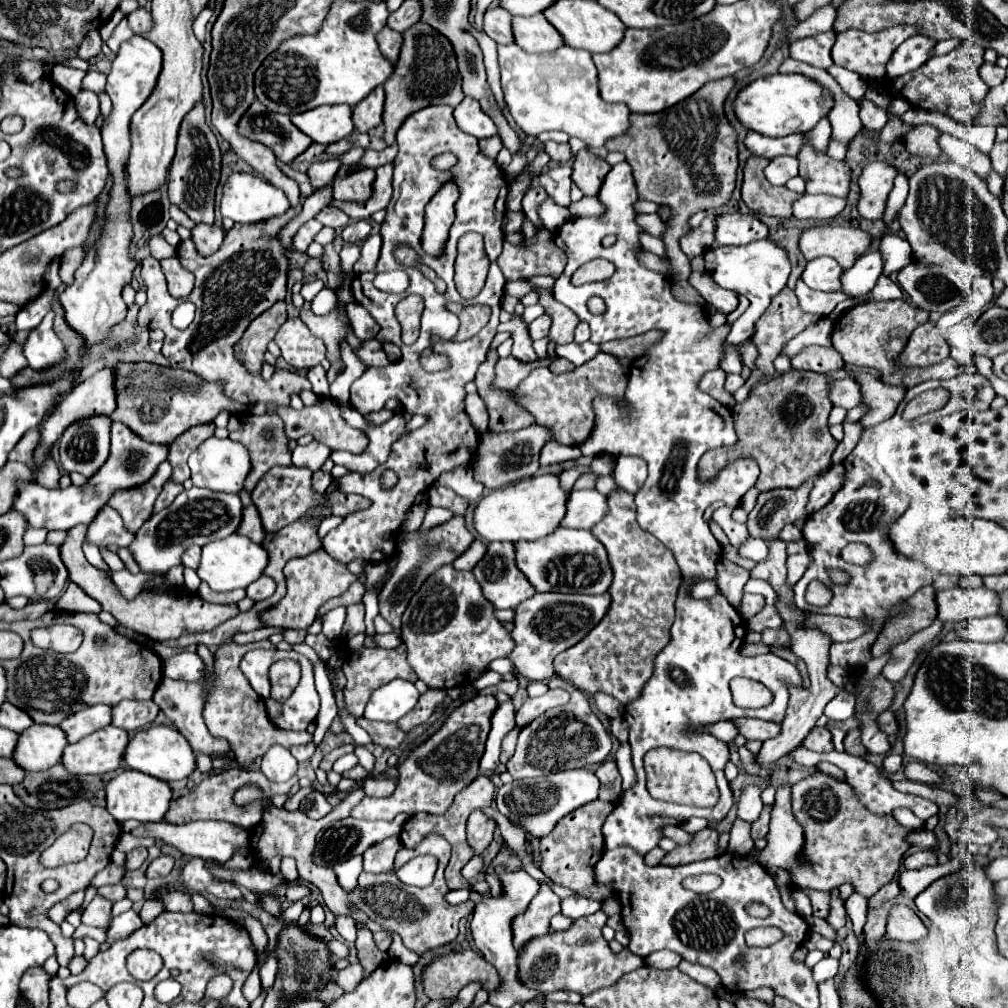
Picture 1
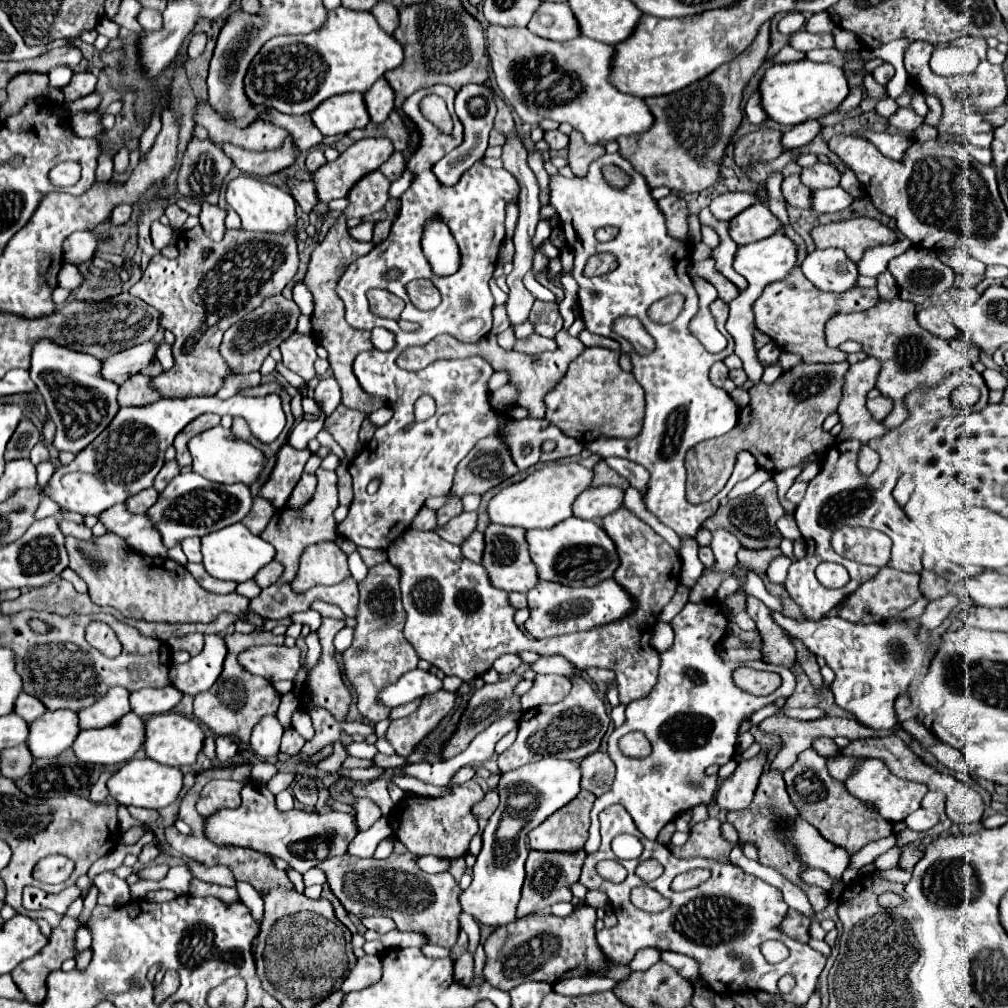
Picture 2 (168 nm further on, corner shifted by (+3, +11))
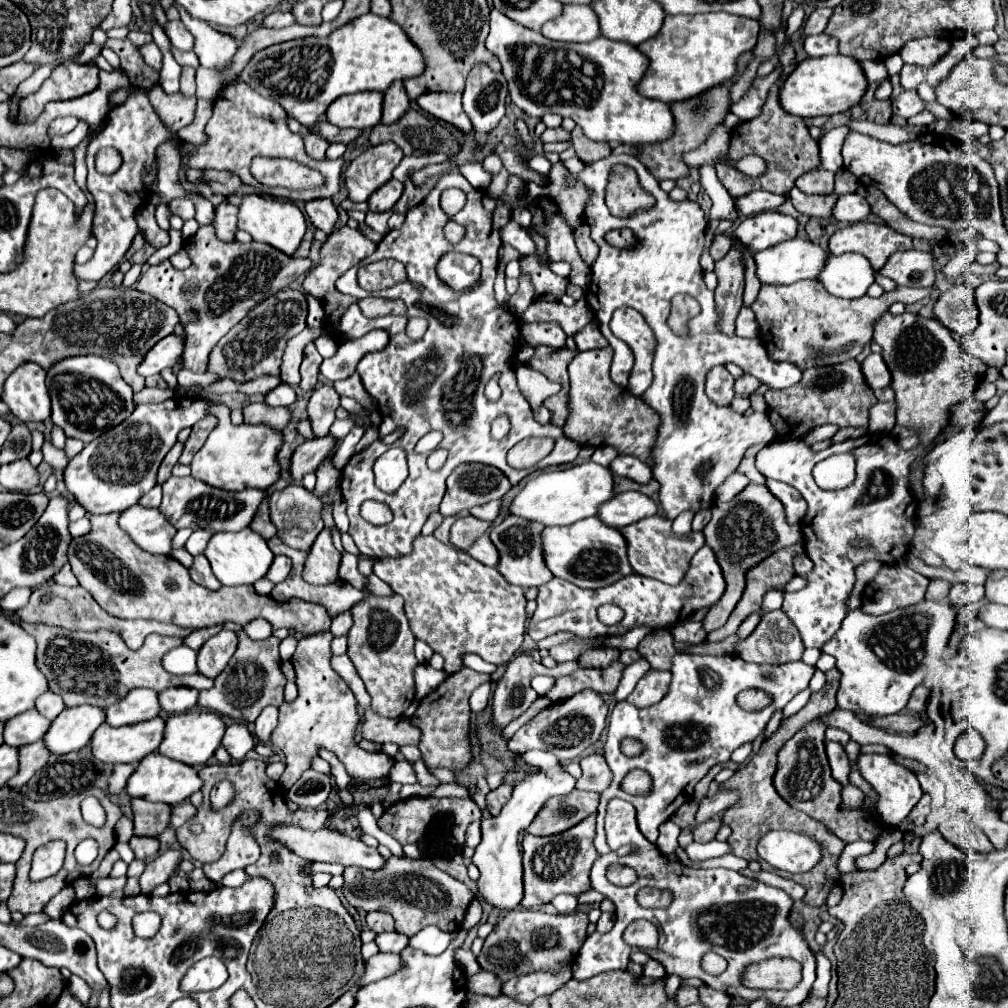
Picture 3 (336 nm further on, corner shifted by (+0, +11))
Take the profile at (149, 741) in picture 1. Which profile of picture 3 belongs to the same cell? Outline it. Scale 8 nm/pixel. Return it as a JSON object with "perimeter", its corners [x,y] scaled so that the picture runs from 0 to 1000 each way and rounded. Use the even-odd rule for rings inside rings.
{"perimeter":[[[192,704],[192,706],[175,708],[165,714],[165,726],[163,726],[163,734],[157,742],[157,746],[171,754],[183,756],[187,760],[202,760],[206,756],[206,752],[210,752],[214,742],[218,740],[222,724],[224,724],[224,718],[222,718],[220,710],[216,710],[212,706]]]}

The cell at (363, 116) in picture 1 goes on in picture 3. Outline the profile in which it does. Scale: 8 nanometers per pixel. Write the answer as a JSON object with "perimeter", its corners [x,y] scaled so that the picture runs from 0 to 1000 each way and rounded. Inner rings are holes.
{"perimeter":[[[399,81],[389,83],[389,87],[385,87],[385,93],[381,93],[379,123],[391,123],[405,111],[405,107],[407,107],[407,97],[405,97]]]}

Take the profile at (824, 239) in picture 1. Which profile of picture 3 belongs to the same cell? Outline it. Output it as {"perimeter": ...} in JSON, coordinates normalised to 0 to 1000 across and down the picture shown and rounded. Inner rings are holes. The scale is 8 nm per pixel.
{"perimeter":[[[851,220],[831,228],[823,236],[823,252],[851,250],[859,254],[867,268],[873,268],[879,258],[893,248],[903,248],[905,236],[885,228],[881,222],[863,222]]]}

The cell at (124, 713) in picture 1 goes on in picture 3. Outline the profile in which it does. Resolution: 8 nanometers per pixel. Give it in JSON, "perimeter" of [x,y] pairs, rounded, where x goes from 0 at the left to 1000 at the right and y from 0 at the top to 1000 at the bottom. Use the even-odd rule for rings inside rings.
{"perimeter":[[[167,683],[163,687],[159,687],[159,698],[163,702],[163,706],[169,708],[179,708],[185,704],[190,704],[196,698],[196,685],[192,683]]]}

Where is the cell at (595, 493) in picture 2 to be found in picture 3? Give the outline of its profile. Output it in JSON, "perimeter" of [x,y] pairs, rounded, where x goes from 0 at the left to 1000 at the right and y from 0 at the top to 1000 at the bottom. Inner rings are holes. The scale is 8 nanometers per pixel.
{"perimeter":[[[619,488],[615,492],[611,492],[611,496],[605,496],[603,500],[599,500],[599,504],[595,504],[593,512],[609,524],[619,524],[623,520],[631,520],[639,514],[651,512],[655,510],[655,498],[639,492],[635,488]]]}

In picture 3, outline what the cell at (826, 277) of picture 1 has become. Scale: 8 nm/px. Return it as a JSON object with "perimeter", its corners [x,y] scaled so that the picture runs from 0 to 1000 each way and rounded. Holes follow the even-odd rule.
{"perimeter":[[[853,252],[823,254],[813,280],[833,296],[855,296],[867,282],[867,266]]]}

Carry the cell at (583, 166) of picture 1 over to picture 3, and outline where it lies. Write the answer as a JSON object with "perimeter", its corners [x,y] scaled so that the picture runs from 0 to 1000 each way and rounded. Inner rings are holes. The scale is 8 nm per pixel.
{"perimeter":[[[573,125],[567,129],[567,143],[569,143],[569,147],[571,147],[571,153],[573,153],[581,163],[587,163],[587,161],[591,161],[591,159],[597,159],[597,157],[601,157],[601,155],[607,151],[607,147],[605,147],[601,141],[583,139]]]}

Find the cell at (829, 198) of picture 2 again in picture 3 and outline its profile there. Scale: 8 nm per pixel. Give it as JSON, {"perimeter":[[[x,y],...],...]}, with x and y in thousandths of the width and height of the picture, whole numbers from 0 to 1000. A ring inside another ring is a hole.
{"perimeter":[[[853,192],[833,194],[829,200],[829,206],[827,206],[827,216],[831,220],[841,220],[841,222],[855,220],[861,216],[861,212],[863,212],[863,202]]]}

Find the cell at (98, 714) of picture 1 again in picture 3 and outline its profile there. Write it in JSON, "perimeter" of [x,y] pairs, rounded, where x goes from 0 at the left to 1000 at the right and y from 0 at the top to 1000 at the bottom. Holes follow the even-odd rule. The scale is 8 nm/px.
{"perimeter":[[[135,683],[123,694],[105,704],[105,716],[109,720],[125,720],[143,714],[151,714],[161,706],[157,687]]]}

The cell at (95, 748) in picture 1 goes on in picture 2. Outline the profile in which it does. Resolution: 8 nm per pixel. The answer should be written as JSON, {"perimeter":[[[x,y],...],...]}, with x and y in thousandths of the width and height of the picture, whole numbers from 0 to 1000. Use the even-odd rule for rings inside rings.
{"perimeter":[[[126,708],[110,720],[80,724],[70,738],[74,750],[88,758],[122,758],[140,744],[144,734],[144,716],[138,710]]]}

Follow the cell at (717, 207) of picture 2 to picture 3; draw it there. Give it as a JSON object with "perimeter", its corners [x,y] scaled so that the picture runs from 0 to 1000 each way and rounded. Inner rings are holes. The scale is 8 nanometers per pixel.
{"perimeter":[[[752,188],[752,190],[744,190],[742,194],[730,196],[730,206],[734,208],[734,214],[746,214],[746,212],[770,208],[770,206],[776,204],[778,200],[780,200],[778,194]]]}

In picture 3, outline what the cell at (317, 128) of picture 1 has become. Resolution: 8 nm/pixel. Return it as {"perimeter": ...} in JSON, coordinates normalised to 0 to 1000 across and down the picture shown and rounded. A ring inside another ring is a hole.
{"perimeter":[[[353,91],[337,95],[325,107],[327,123],[335,127],[363,127],[367,129],[379,117],[381,93],[375,91]]]}

